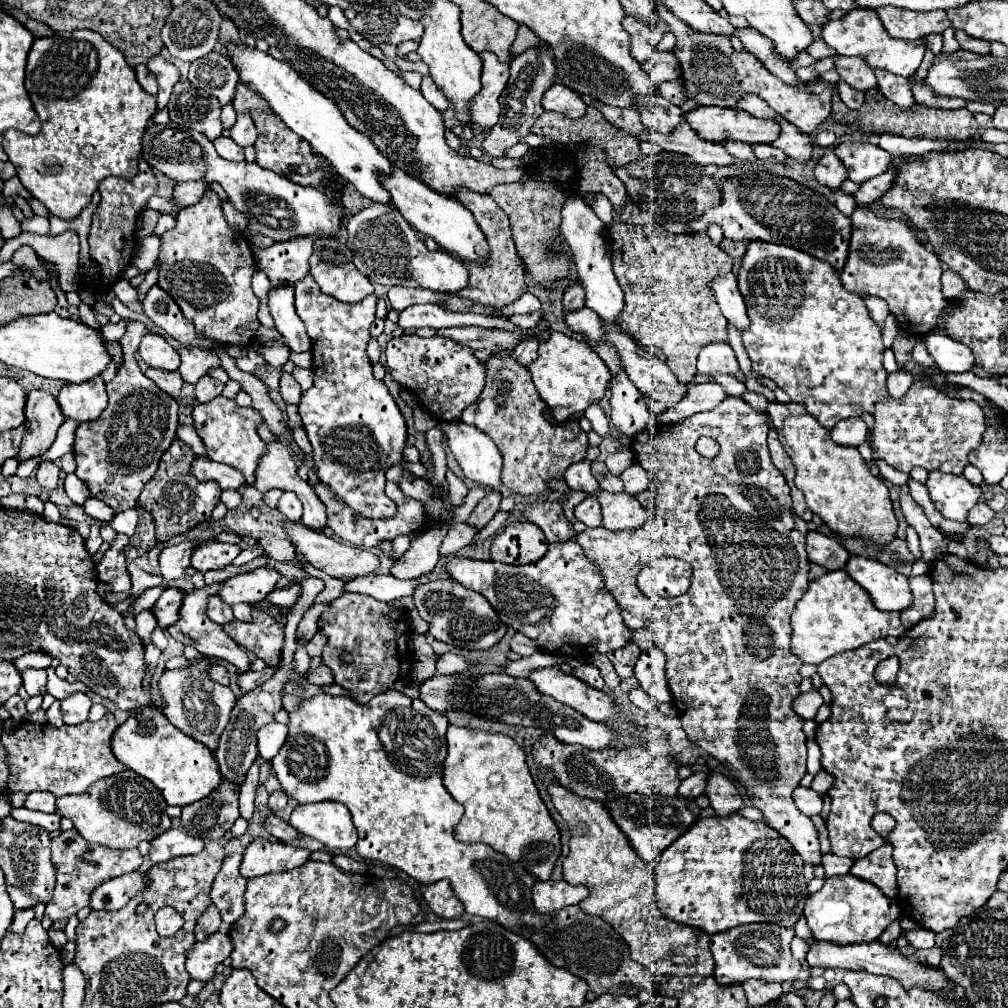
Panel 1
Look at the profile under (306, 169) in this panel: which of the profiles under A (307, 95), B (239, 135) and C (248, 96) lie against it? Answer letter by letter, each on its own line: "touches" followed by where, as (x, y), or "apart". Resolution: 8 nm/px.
A: touches (295, 132)
B: touches (255, 127)
C: touches (260, 111)

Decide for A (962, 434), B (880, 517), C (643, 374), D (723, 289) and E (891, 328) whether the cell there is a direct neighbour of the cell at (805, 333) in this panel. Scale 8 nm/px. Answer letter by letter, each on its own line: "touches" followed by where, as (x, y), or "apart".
A: touches (878, 402)
B: touches (811, 414)
C: apart
D: touches (745, 304)
E: touches (882, 338)

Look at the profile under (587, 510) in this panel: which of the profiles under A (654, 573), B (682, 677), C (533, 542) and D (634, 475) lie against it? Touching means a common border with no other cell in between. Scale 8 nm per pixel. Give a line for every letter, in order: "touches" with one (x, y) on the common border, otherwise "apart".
A: apart
B: touches (594, 527)
C: apart
D: apart

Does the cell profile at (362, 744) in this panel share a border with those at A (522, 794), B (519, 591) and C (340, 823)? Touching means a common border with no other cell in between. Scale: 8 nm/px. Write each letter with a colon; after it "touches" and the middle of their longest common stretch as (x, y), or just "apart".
A: touches (463, 814)
B: apart
C: touches (345, 807)

